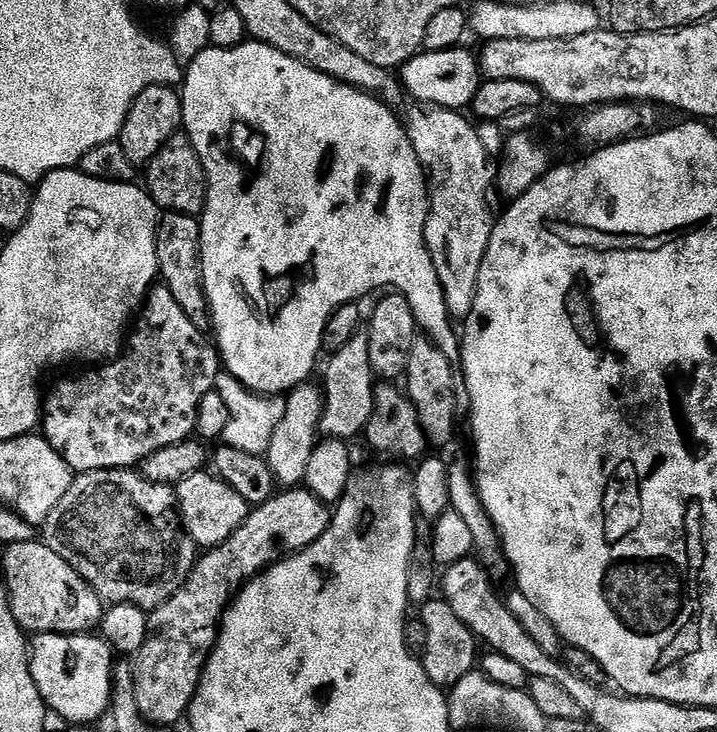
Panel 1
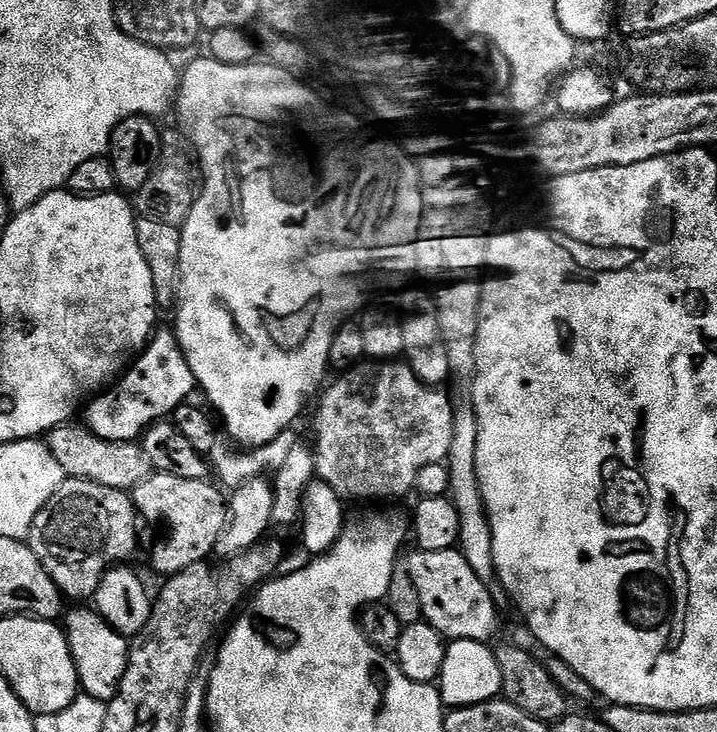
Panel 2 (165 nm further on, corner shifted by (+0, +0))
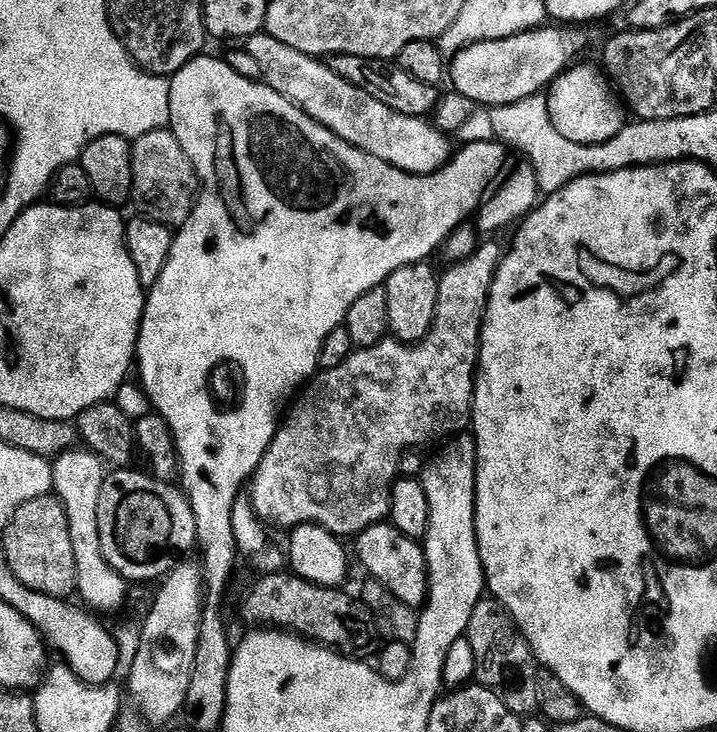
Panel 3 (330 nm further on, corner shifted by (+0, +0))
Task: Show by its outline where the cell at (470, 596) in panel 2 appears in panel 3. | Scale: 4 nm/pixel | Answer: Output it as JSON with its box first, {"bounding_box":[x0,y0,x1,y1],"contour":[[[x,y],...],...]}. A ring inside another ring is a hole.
{"bounding_box":[354,522,428,610],"contour":[[[381,522],[370,526],[365,532],[361,532],[355,537],[356,552],[354,548],[354,556],[360,559],[362,567],[368,571],[367,575],[371,579],[377,580],[394,596],[401,600],[406,607],[416,610],[424,604],[428,596],[428,570],[427,560],[424,557],[423,547],[417,541],[412,540],[409,536],[403,536],[394,525],[390,522]]]}

